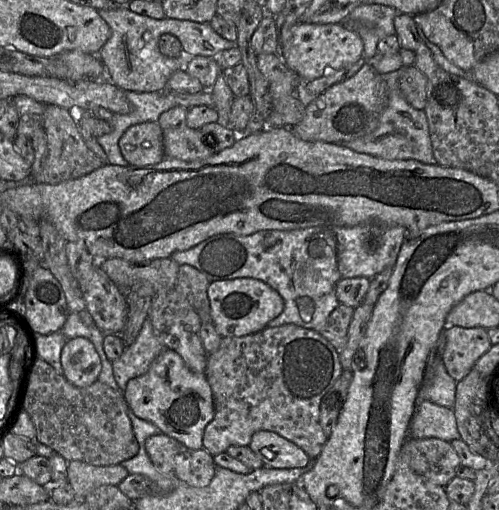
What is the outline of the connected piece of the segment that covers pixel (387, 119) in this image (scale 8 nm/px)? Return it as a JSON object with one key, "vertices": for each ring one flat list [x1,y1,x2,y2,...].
{"vertices":[[402,67,401,70,381,75,387,86,387,101,376,128,363,137,335,144,385,160,416,160,428,165,437,164,433,155,425,111,412,107,401,94,399,88,401,74]]}

